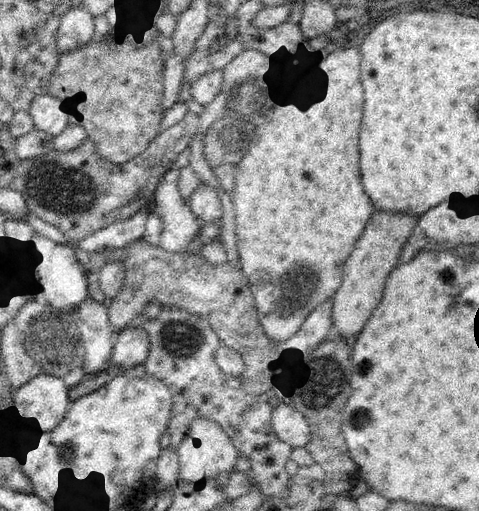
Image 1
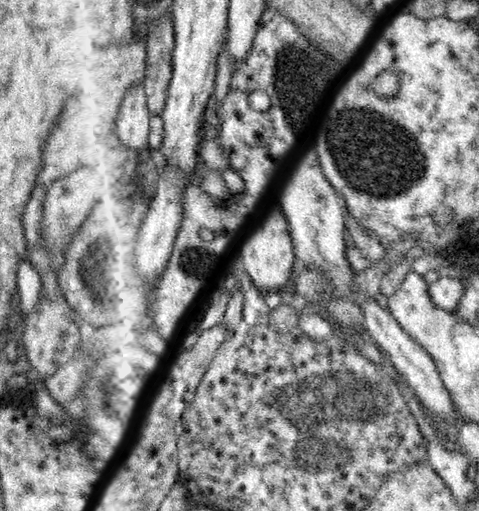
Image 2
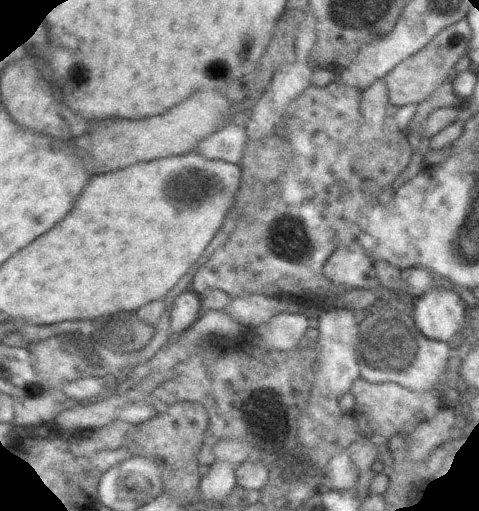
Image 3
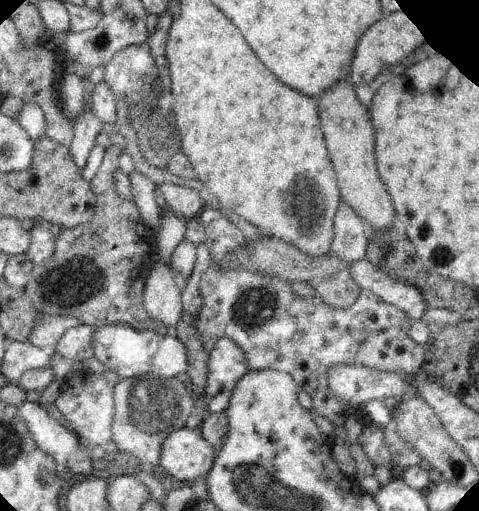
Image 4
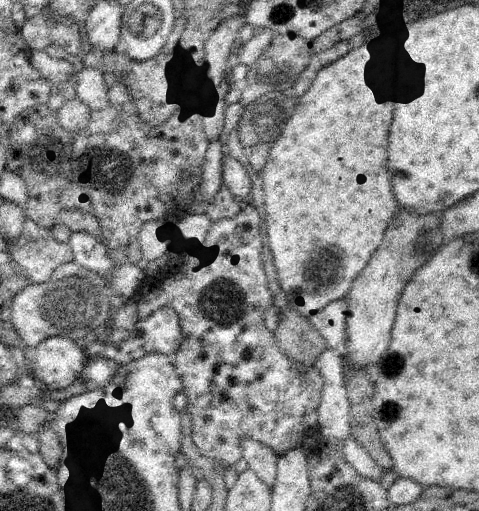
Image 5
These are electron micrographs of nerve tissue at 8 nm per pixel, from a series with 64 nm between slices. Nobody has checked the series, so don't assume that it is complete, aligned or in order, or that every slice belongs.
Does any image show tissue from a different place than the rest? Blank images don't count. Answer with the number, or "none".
2

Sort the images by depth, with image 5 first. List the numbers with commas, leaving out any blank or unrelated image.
5, 3, 4, 1

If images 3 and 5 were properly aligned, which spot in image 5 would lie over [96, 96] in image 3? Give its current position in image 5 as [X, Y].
[454, 260]

